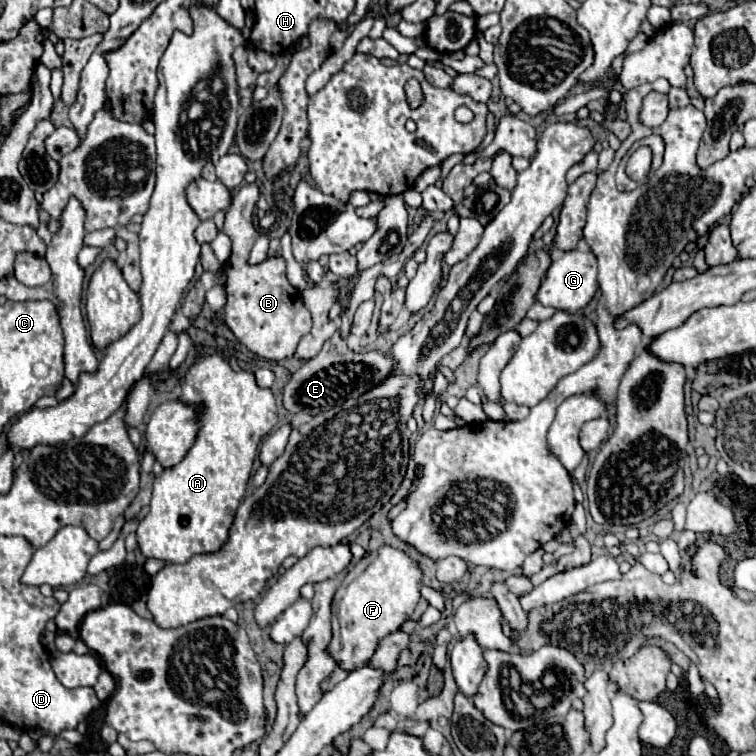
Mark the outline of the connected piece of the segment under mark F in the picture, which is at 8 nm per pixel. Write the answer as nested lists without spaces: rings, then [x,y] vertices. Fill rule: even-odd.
[[[382,546],[378,552],[368,552],[368,556],[364,556],[344,576],[344,580],[332,600],[332,640],[326,648],[340,668],[352,670],[352,668],[368,662],[372,658],[372,654],[376,652],[380,640],[402,628],[402,624],[412,616],[416,602],[420,598],[420,592],[418,592],[420,580],[422,580],[422,572],[414,566],[414,562],[402,550],[396,550],[390,546]]]

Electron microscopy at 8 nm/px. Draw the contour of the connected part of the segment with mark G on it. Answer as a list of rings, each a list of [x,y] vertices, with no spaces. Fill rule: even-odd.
[[[570,250],[570,252],[556,252],[552,256],[552,264],[536,292],[536,302],[552,306],[556,310],[564,310],[570,314],[576,314],[582,310],[596,294],[598,290],[598,280],[596,280],[596,258],[592,252],[580,252],[580,250]]]

